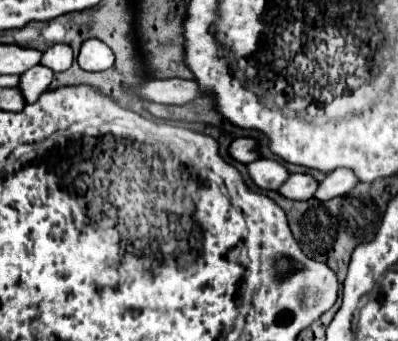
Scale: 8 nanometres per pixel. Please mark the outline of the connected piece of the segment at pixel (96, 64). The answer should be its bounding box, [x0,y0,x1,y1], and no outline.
[77,38,115,72]

